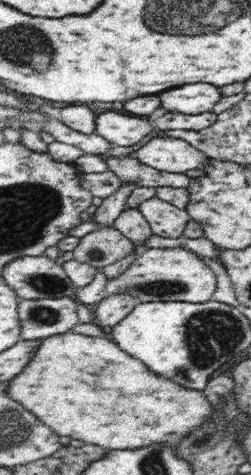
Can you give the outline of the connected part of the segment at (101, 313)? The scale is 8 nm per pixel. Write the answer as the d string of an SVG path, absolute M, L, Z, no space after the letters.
M129 292L107 295L93 309L95 323L99 327L109 326L113 328L117 323L121 323L122 319L125 319L139 303L140 301Z

